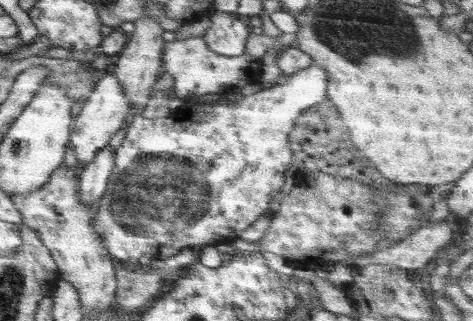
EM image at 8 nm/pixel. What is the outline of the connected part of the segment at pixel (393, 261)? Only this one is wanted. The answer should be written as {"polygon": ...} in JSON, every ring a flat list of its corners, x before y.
{"polygon":[[451,220,427,223,391,247,377,250,370,255,359,256,355,259,354,265,388,263,401,269,425,269,441,247,453,242,451,237,454,229,455,223]]}

